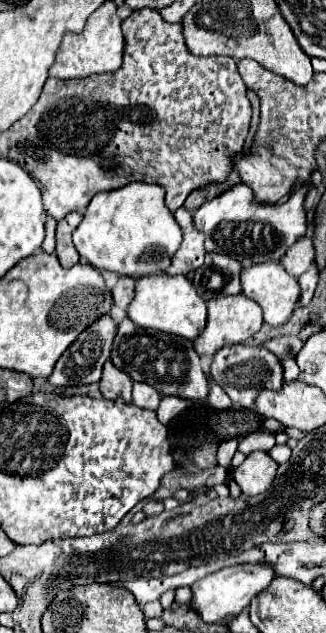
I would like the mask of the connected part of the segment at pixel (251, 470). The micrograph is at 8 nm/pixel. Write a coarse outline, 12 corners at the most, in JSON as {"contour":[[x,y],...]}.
{"contour":[[251,452],[233,470],[245,496],[271,486],[277,464],[267,452]]}

